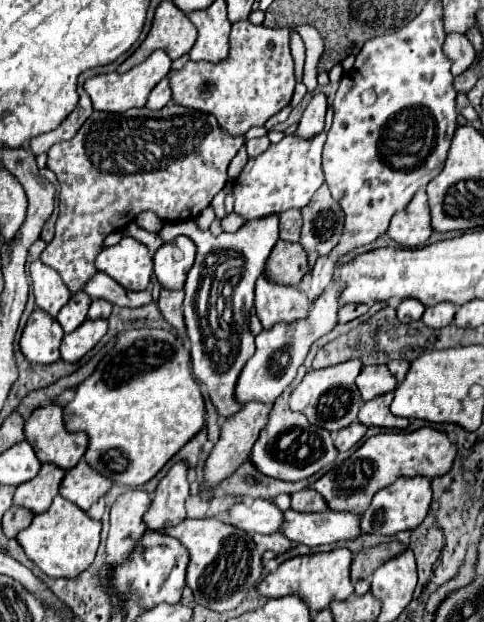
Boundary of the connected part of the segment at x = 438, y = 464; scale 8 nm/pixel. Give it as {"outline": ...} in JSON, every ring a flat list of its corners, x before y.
{"outline":[[421,427,417,431,389,431,389,433,379,433,369,439,349,457,345,459,339,467,333,467,327,471,319,481,315,481,311,487,319,491,329,509,335,511,353,511,353,513,363,513,369,505,373,495,391,485,399,475,423,475,423,477,439,477,447,473,453,467,455,461,455,443,449,441,447,433,437,431,433,427]]}

